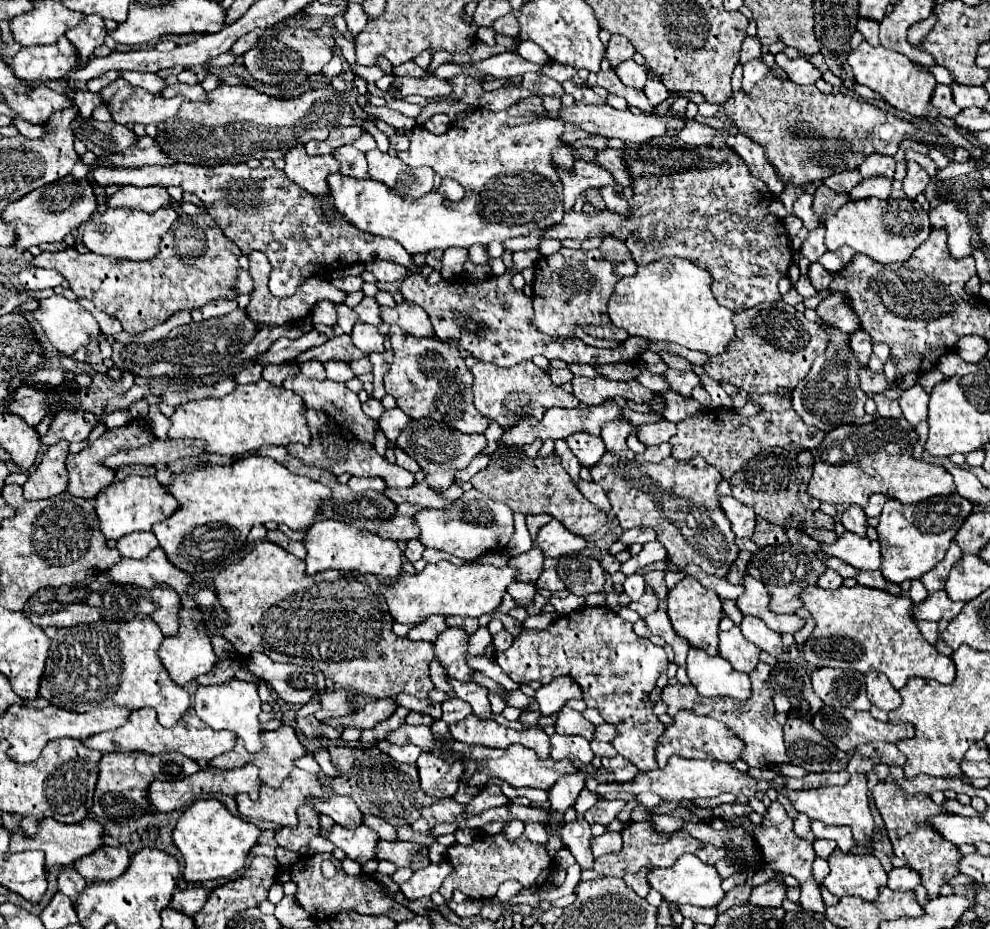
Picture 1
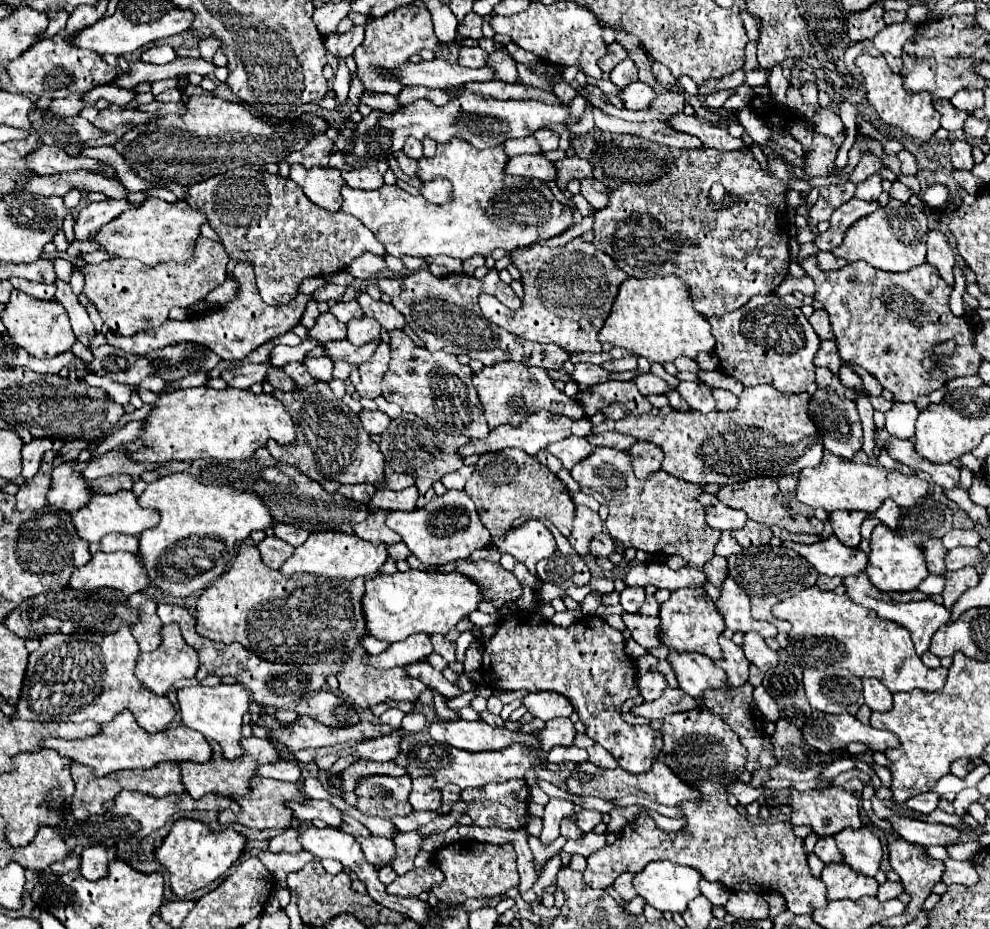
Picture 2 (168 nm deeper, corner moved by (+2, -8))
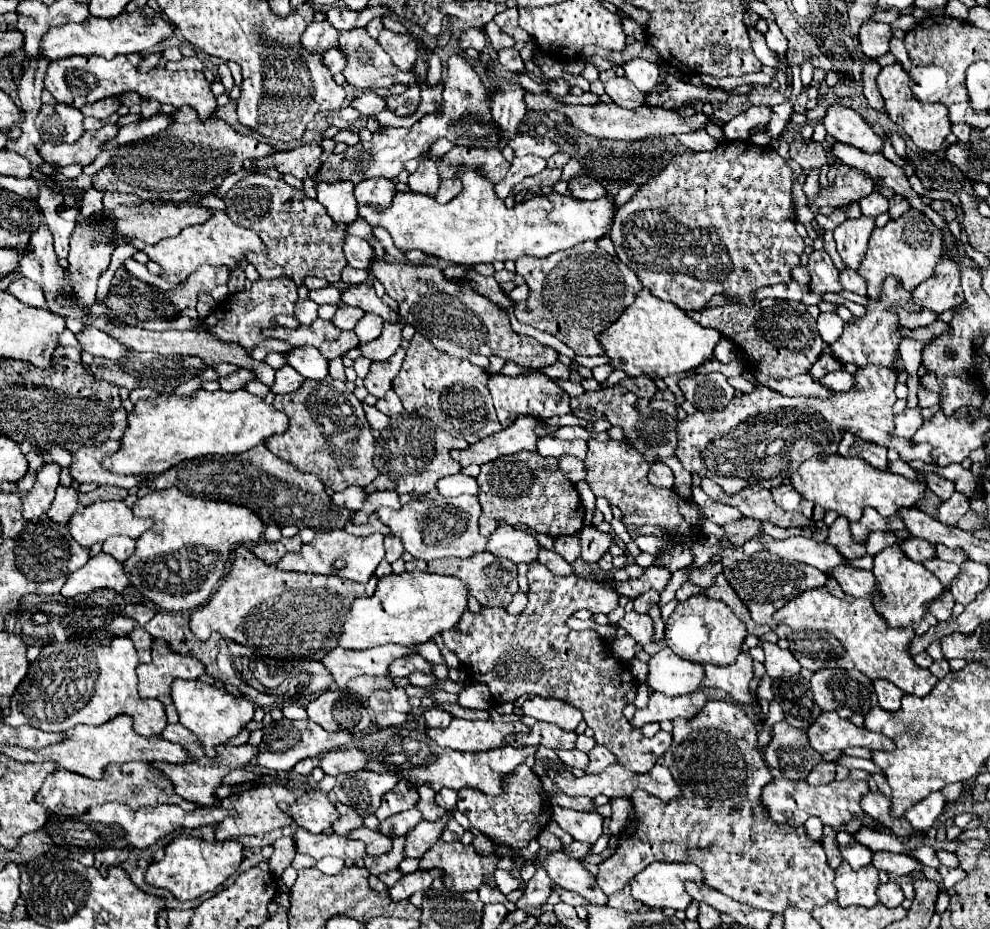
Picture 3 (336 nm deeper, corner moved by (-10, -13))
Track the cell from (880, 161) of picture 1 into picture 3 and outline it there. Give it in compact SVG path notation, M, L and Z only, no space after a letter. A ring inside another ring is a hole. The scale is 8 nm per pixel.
M872 191L868 197L860 199L858 203L860 203L862 215L866 215L866 217L878 217L880 213L888 211L888 199L884 199L878 191Z

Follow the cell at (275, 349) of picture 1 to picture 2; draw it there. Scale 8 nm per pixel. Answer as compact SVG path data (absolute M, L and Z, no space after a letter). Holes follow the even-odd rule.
M262 362L262 364L244 364L240 368L222 372L222 378L234 386L234 388L250 388L254 382L262 382L266 378L266 370L270 370L272 362Z

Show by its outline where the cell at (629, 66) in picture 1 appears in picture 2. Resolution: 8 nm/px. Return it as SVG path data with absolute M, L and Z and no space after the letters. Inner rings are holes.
M626 58L624 62L620 62L620 64L610 72L610 80L612 80L618 88L626 88L626 84L638 82L638 70L636 70L634 62L632 62L630 58Z

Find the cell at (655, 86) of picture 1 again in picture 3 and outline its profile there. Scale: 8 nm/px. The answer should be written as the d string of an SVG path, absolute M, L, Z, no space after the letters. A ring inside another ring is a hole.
M614 77L614 79L606 81L604 91L606 91L606 95L610 95L610 99L616 105L626 107L626 109L634 109L644 103L644 93L640 93L626 77Z

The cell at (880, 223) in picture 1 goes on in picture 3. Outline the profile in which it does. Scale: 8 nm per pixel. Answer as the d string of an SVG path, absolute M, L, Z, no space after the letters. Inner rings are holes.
M916 209L906 211L898 221L890 221L882 229L874 229L866 257L860 263L858 273L868 283L868 299L880 299L882 283L886 277L896 277L904 291L914 291L922 281L934 275L934 267L942 259L942 233L926 215Z

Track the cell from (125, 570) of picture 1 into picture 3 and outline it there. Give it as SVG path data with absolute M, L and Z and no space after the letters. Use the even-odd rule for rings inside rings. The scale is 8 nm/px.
M98 553L88 559L84 567L74 571L70 579L62 585L64 597L74 597L80 593L92 593L96 589L108 587L114 591L124 591L130 585L128 577L122 571L122 565L106 553Z

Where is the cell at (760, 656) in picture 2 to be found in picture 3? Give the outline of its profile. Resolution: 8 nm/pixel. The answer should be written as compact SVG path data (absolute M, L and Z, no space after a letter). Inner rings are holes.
M762 643L762 649L766 653L764 667L770 677L780 677L784 673L800 673L800 663L790 651L784 651L774 643Z

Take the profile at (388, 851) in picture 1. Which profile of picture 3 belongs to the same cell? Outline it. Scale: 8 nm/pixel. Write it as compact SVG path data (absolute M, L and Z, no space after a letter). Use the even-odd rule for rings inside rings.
M366 825L348 831L346 837L350 837L350 839L360 839L360 841L366 845L366 853L368 853L368 855L382 855L382 853L388 853L388 851L392 849L392 843L388 841L386 835L382 835L382 833L378 833L378 831L372 831L372 829L368 829Z

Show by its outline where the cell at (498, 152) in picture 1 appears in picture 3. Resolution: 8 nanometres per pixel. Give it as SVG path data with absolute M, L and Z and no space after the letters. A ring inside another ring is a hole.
M461 165L458 177L462 181L463 190L450 203L439 205L428 195L414 195L408 191L396 193L392 205L386 211L360 207L360 217L370 225L384 227L392 235L394 245L400 251L420 249L428 255L464 267L508 259L516 261L524 255L548 257L582 241L598 241L610 235L610 227L616 215L612 197L602 197L598 201L580 201L568 195L548 193L526 195L522 203L508 205L506 201L496 197L494 185L476 169Z

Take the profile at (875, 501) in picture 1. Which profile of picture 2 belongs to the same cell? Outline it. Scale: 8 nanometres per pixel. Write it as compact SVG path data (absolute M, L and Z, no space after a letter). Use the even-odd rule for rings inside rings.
M886 500L876 512L870 514L870 518L878 518L878 520L882 520L886 526L892 526L892 528L898 526L898 516L900 516L900 508L894 506L892 500Z

